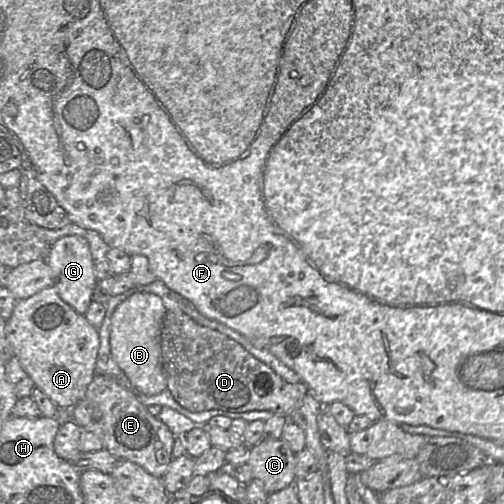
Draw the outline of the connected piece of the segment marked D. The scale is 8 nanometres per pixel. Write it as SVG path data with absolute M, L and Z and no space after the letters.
M178 310L166 312L161 331L161 353L163 369L167 378L167 390L179 405L191 412L208 410L221 410L227 413L270 411L289 418L302 399L310 393L304 383L286 382L272 368L255 358L236 341L198 324Z

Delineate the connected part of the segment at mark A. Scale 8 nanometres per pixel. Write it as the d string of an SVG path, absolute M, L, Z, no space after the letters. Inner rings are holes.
M53 287L41 290L29 298L17 300L12 315L7 320L5 333L23 370L57 407L73 408L85 398L87 387L95 375L100 346L98 328L65 303Z

